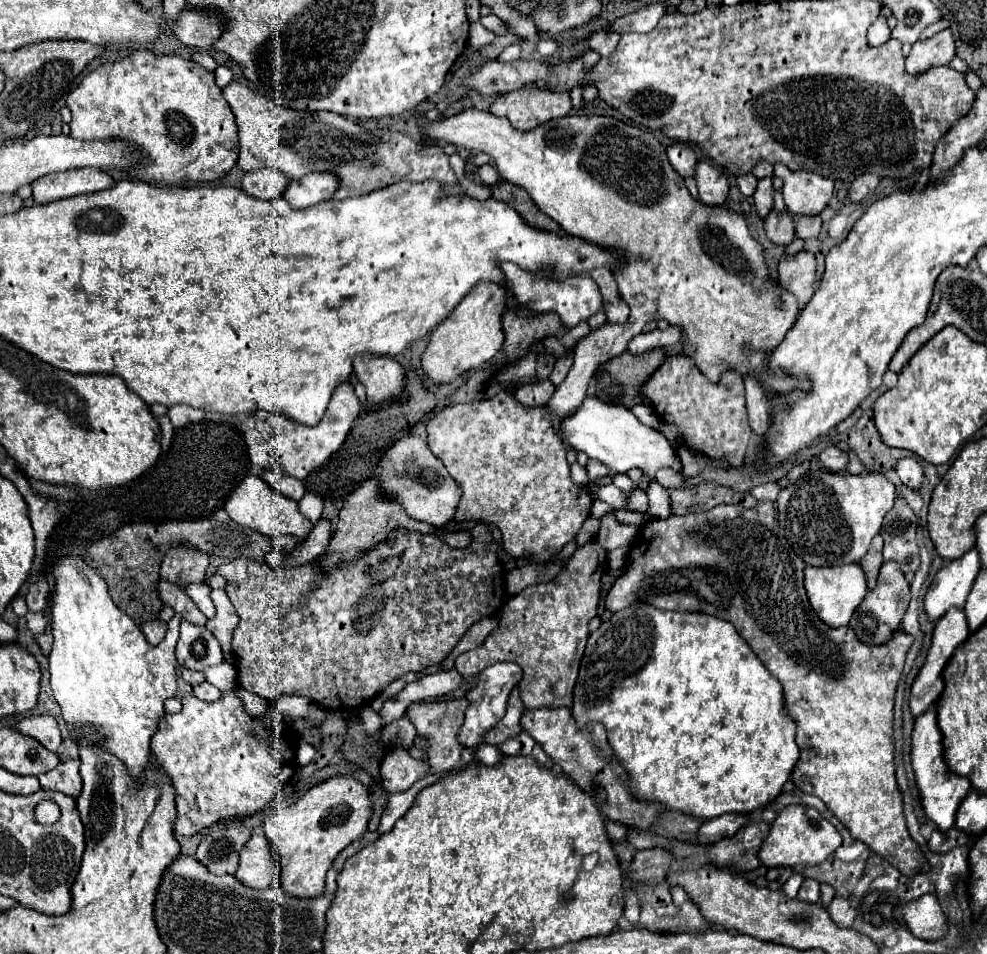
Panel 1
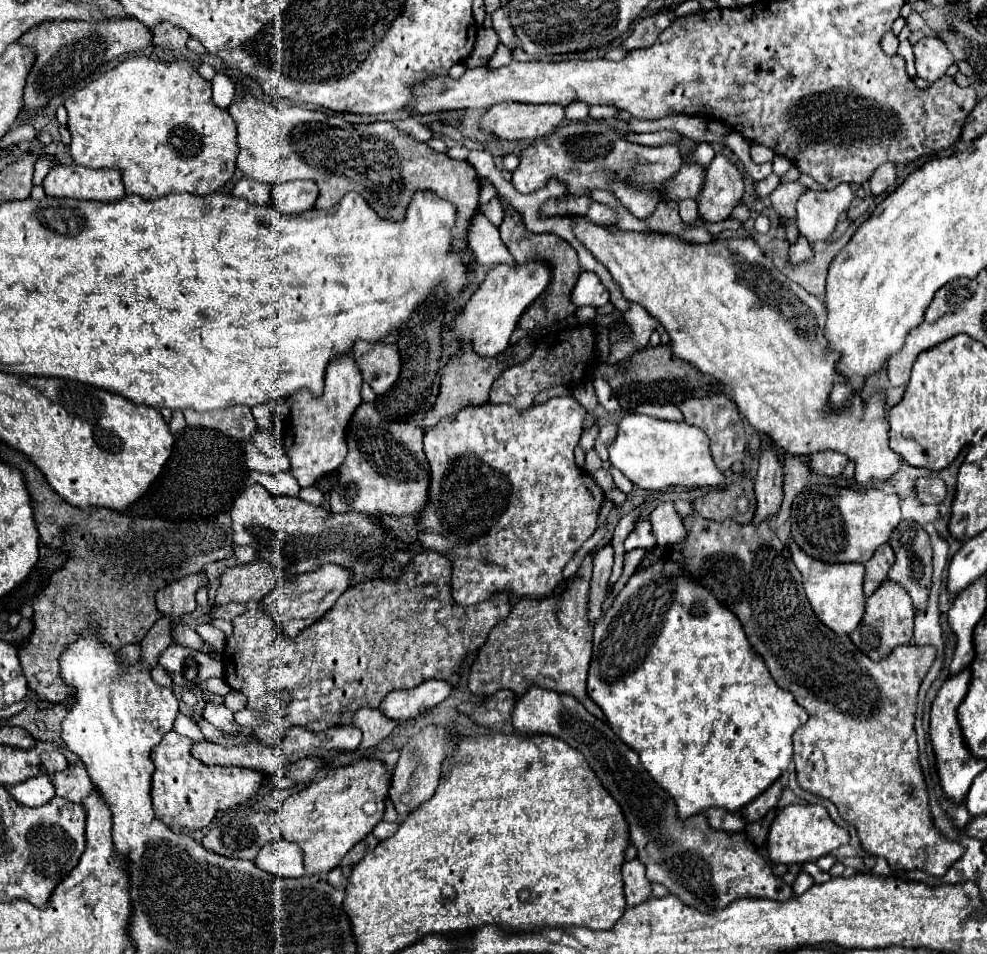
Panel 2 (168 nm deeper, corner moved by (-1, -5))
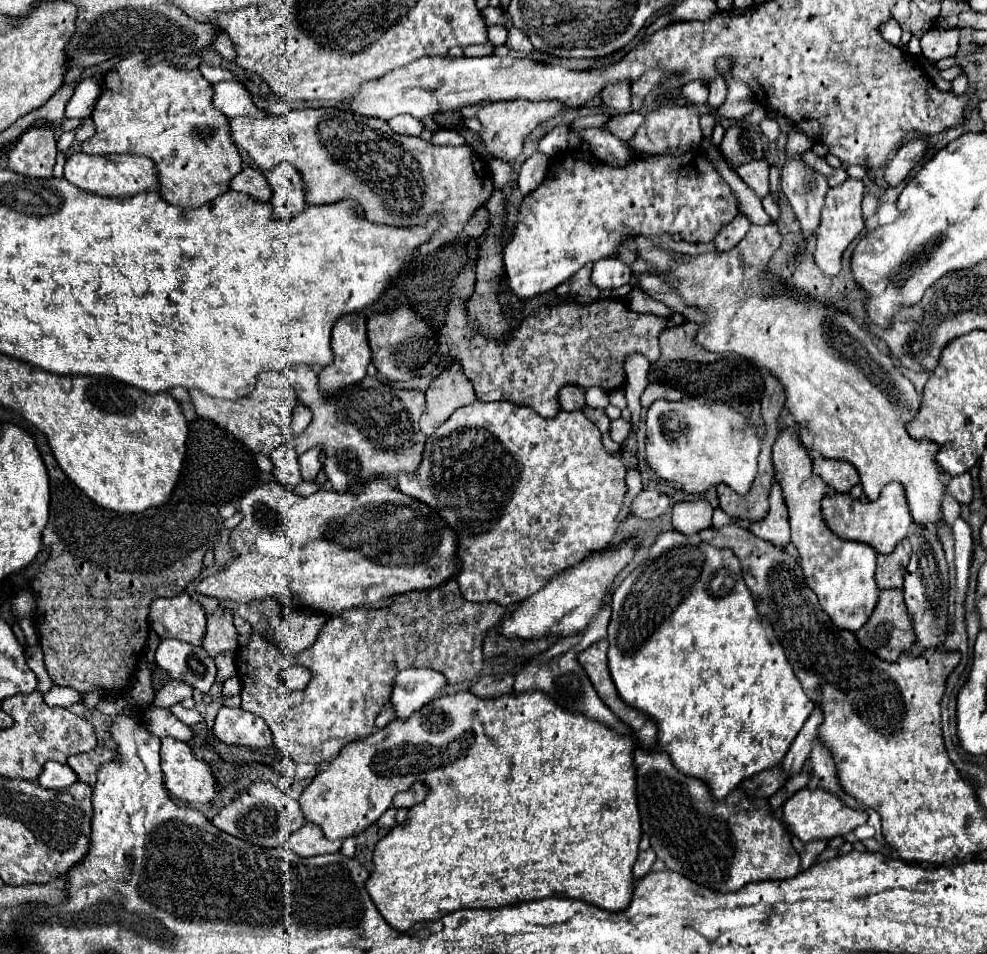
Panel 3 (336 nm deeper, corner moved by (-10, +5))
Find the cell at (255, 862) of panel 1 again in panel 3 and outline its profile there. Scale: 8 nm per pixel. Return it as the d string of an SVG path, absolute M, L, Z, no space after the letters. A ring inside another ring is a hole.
M307 823L303 825L303 829L295 831L289 837L287 847L299 857L315 857L325 853L337 853L341 849L341 841L329 841L317 825Z

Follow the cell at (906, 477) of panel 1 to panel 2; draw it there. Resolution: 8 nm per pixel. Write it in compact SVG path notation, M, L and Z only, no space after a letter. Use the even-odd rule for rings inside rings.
M920 477L916 481L916 489L922 503L942 503L946 499L946 485L938 477Z

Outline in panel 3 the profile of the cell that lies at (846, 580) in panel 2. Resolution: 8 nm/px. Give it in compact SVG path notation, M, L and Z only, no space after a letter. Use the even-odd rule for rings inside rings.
M789 427L777 437L773 445L773 465L775 479L783 487L783 497L789 509L791 543L799 551L803 575L809 587L817 593L819 603L823 611L829 613L831 621L837 627L855 633L865 625L879 597L879 589L875 585L877 553L869 545L859 545L855 541L843 541L835 537L823 523L821 497L825 495L827 485L813 473L811 457L797 441L797 427Z

